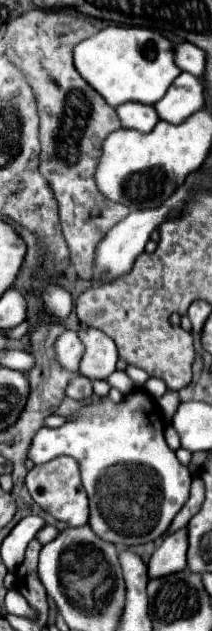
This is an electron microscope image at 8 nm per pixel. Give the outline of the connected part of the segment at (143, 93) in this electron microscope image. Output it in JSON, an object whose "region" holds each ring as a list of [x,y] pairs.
{"region":[[[108,26],[82,40],[74,46],[74,66],[88,86],[102,94],[106,104],[112,108],[122,102],[156,104],[182,72],[174,64],[172,44],[156,30],[138,26]]]}

